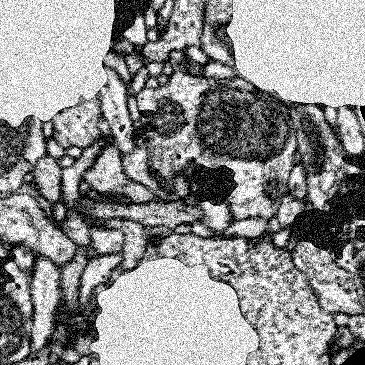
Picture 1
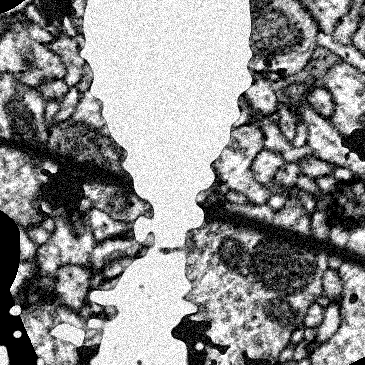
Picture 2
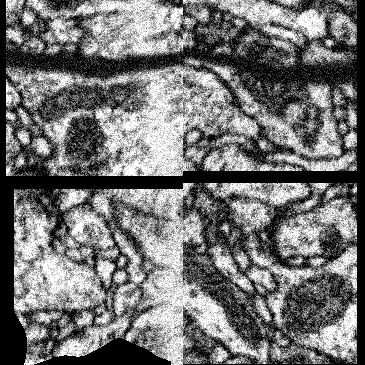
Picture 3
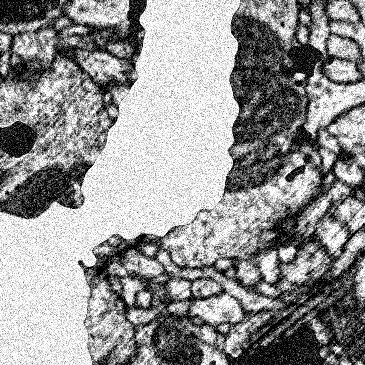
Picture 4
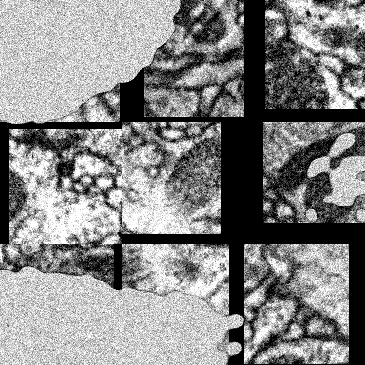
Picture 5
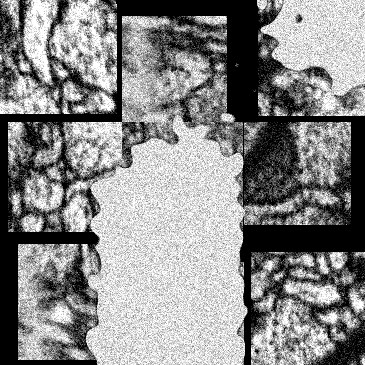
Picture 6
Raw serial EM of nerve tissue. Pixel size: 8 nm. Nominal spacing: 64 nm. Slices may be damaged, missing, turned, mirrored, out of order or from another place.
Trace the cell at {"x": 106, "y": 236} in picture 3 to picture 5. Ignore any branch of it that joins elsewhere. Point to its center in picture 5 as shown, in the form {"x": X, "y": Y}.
{"x": 94, "y": 166}

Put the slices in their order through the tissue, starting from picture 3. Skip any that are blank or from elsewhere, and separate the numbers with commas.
3, 5, 1, 2, 4, 6

